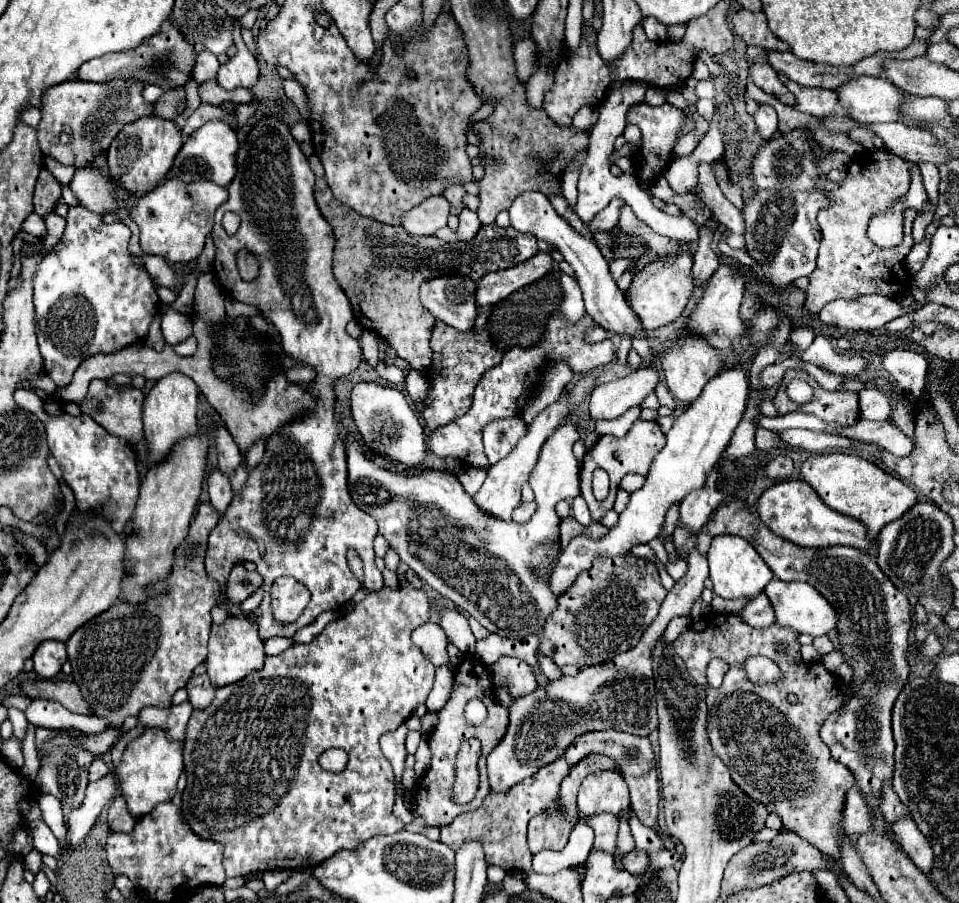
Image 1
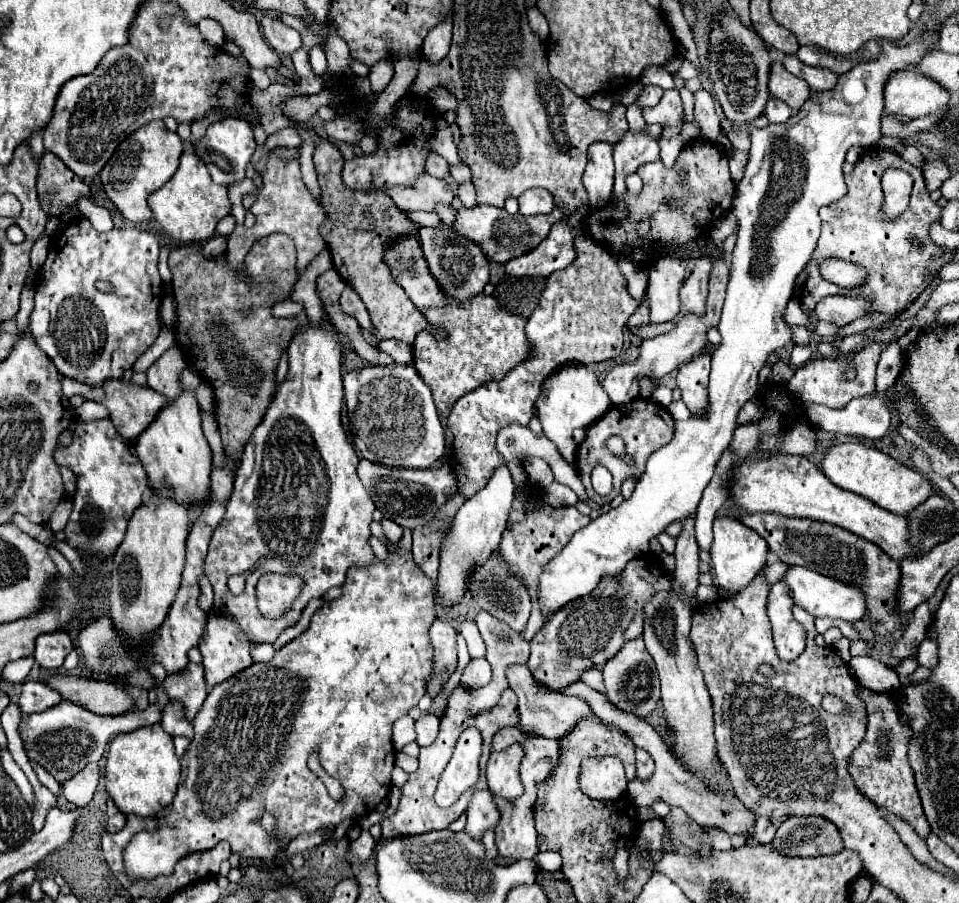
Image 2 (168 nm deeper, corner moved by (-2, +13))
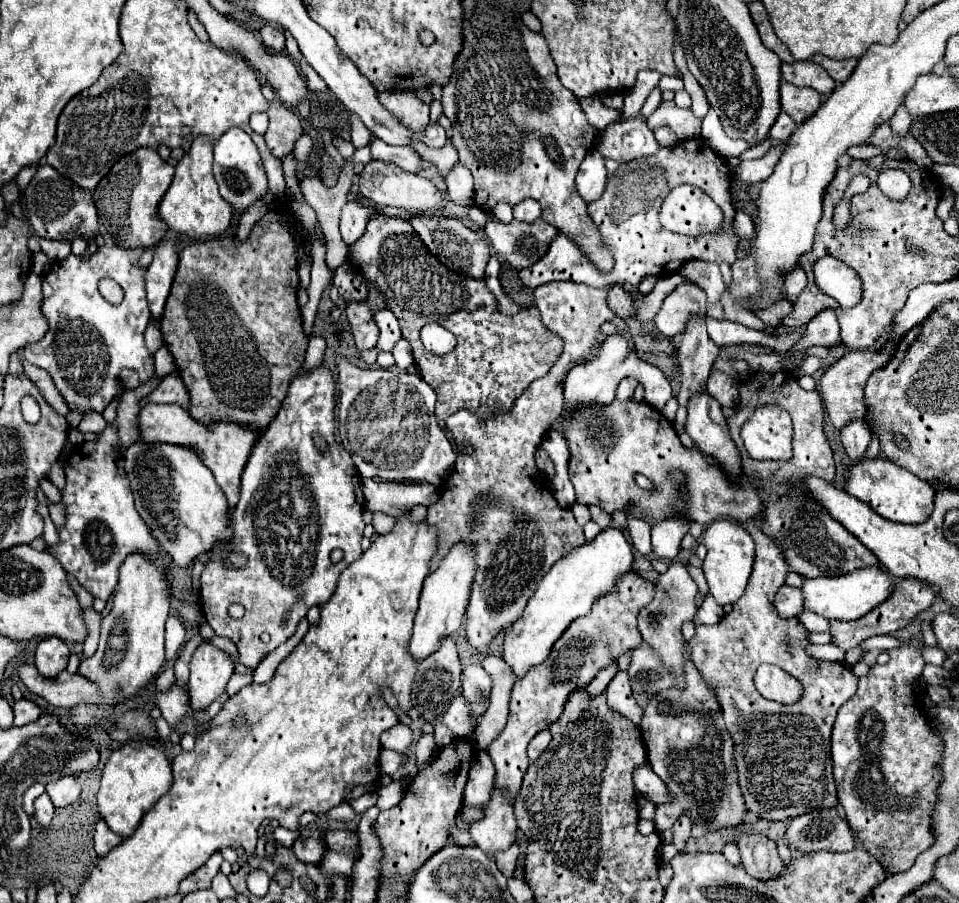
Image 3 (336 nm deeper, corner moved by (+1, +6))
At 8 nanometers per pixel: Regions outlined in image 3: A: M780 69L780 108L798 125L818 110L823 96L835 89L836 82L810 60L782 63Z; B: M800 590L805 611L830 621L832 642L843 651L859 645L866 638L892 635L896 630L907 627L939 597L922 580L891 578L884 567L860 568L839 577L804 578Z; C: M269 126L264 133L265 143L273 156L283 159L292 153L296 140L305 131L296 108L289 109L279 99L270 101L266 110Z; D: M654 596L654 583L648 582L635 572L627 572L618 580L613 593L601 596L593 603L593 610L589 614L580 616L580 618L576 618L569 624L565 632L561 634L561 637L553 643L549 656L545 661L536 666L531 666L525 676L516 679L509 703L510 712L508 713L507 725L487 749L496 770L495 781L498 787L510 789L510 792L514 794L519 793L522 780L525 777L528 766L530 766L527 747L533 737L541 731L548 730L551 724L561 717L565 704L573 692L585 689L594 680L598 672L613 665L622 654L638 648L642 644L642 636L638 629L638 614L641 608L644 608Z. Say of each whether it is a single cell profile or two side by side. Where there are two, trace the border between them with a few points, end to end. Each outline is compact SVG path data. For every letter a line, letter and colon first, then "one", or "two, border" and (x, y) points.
A: two, border (782, 79), (786, 79), (795, 85), (812, 87), (823, 95)
B: two, border (893, 578), (889, 595), (863, 615), (849, 621), (830, 621)
C: one
D: one

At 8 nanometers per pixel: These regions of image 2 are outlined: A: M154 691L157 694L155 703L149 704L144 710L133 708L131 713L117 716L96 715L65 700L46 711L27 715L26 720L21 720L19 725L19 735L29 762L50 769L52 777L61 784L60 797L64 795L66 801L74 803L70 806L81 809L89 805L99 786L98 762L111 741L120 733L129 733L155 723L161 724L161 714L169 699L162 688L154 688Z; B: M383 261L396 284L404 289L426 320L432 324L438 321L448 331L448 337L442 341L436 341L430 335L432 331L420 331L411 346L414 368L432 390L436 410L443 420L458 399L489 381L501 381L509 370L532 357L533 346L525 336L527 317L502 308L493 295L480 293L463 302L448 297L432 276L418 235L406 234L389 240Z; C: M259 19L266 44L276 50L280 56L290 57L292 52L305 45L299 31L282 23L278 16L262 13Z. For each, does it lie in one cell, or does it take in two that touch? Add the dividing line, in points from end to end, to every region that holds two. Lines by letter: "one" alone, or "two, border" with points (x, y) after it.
A: two, border (97, 764), (95, 762), (86, 764), (61, 784)
B: one
C: one

